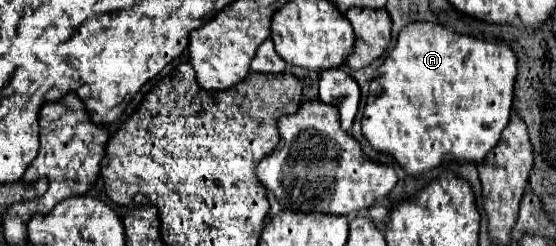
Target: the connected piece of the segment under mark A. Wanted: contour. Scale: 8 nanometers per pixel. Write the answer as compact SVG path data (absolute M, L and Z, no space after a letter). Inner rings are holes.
M408 22L402 30L402 34L398 34L396 40L396 48L392 48L392 52L386 56L386 60L382 62L382 66L376 70L378 74L372 78L370 82L370 94L364 106L364 116L362 116L362 132L368 138L368 142L380 150L380 152L388 152L396 158L396 162L410 174L410 176L420 176L436 166L440 166L444 160L458 160L458 162L480 162L500 140L500 132L506 128L508 124L508 116L510 116L510 108L512 108L512 96L514 96L514 80L516 80L516 56L510 50L508 44L502 42L486 42L480 38L470 38L466 34L458 34L454 30L450 30L448 26L442 26L438 22Z

